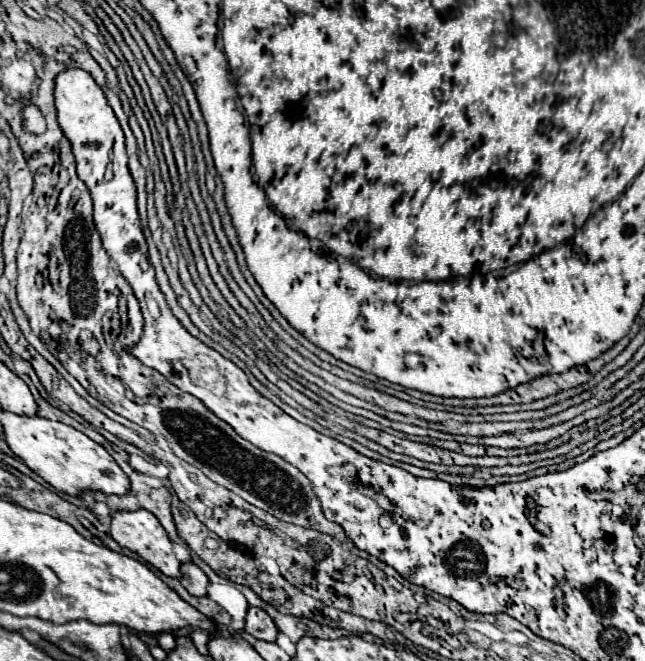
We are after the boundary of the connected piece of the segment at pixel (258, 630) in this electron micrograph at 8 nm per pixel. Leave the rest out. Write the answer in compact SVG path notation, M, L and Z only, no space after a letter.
M248 608L244 630L250 636L254 636L258 640L266 640L266 642L274 642L276 634L278 634L278 630L274 626L274 620L262 608Z

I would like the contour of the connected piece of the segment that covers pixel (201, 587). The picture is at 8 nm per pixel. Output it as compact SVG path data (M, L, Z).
M186 562L180 566L182 572L182 586L194 594L194 596L206 596L206 586L208 586L208 576L194 564L194 562Z

